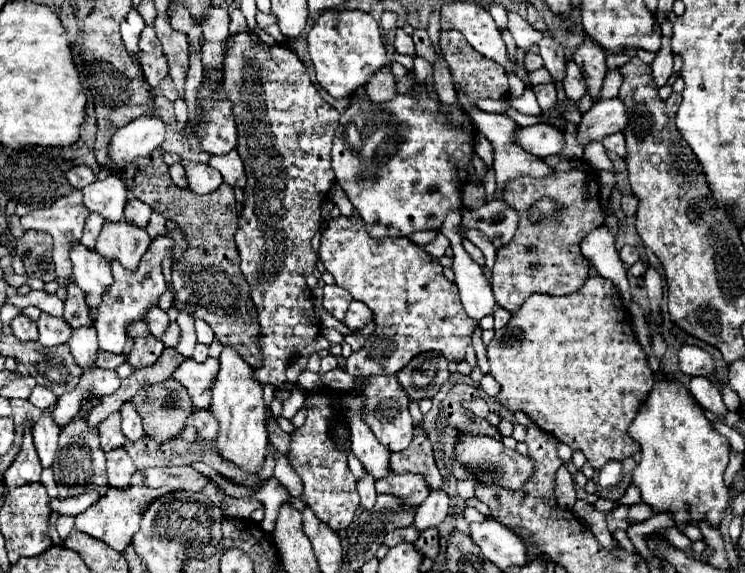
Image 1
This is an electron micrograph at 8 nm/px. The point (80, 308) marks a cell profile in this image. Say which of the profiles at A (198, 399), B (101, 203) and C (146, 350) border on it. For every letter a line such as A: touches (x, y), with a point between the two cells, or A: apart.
A: apart
B: apart
C: apart

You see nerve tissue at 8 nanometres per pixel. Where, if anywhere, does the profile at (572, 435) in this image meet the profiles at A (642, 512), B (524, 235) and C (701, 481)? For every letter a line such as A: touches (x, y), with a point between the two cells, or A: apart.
A: apart
B: touches (555, 295)
C: touches (636, 416)

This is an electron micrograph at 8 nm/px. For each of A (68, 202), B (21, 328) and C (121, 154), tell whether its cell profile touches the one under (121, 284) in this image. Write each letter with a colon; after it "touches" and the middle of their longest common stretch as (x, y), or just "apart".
A: apart
B: apart
C: apart

